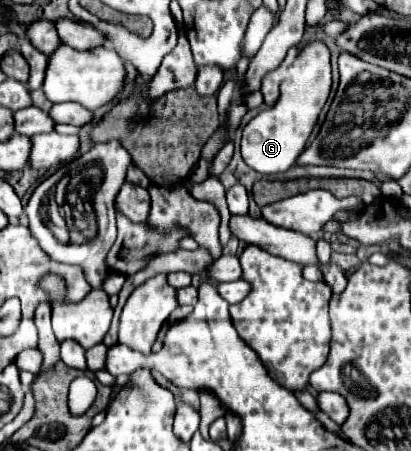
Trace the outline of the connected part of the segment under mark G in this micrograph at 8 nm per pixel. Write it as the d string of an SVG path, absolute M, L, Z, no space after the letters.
M320 38L304 42L290 70L286 72L286 78L282 80L278 102L262 110L246 124L242 134L244 162L260 174L280 174L292 168L298 160L298 154L302 154L302 150L306 148L306 142L318 122L318 116L330 96L330 88L330 48Z

